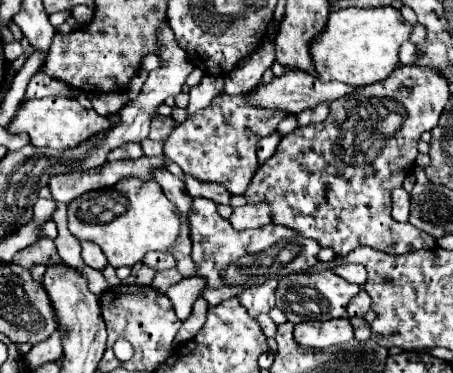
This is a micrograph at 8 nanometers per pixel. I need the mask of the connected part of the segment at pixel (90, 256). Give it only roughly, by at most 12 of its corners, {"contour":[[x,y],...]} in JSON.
{"contour":[[80,242],[82,260],[102,270],[106,266],[104,252],[96,244]]}

